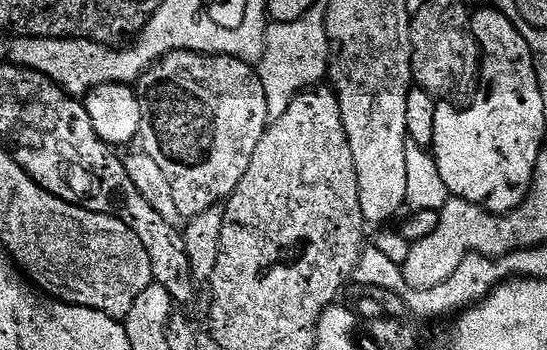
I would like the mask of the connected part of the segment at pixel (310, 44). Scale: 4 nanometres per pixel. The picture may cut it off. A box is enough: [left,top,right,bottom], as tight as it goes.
[257,20,332,118]

